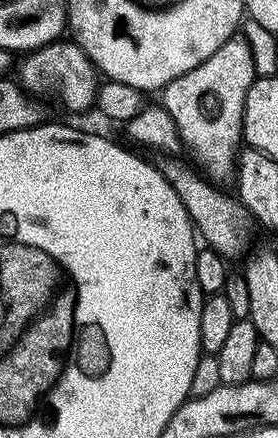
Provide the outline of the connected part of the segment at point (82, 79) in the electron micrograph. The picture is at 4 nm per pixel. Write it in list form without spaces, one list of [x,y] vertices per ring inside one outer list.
[[[54,41],[46,47],[36,48],[24,56],[21,63],[19,86],[34,100],[50,99],[69,111],[85,111],[97,102],[99,72],[87,53],[75,41]]]

